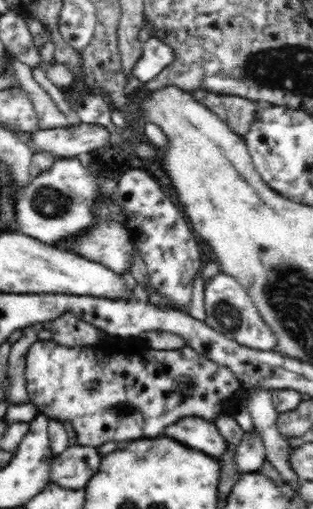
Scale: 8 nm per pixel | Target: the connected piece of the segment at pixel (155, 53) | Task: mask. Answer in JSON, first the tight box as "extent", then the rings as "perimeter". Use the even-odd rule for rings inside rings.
{"extent":[132,36,171,85],"perimeter":[[[151,36],[143,42],[142,54],[132,68],[132,74],[142,84],[148,85],[158,76],[158,73],[166,68],[166,65],[171,63],[171,60],[171,48],[161,40]]]}

